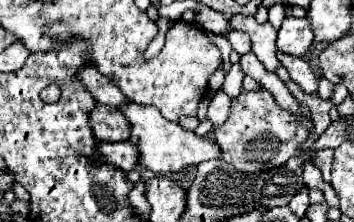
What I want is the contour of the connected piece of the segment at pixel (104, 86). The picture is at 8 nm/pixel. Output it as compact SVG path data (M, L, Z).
M84 67L78 73L80 81L88 87L88 91L94 95L94 99L100 105L112 105L112 107L124 107L130 103L130 99L126 95L122 95L122 91L108 81L108 77L104 77L96 67Z

